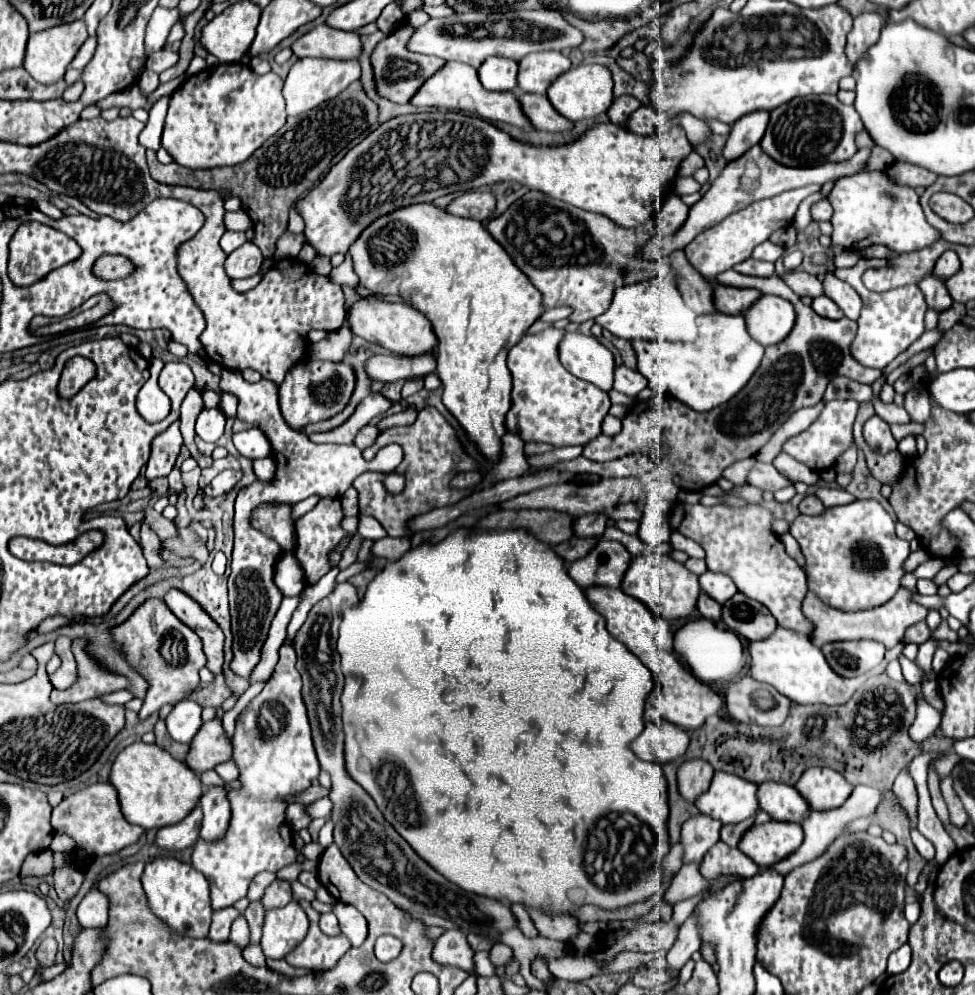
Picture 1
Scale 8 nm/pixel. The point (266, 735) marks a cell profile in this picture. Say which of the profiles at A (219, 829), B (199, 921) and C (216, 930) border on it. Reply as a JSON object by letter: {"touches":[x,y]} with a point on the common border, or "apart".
{"A":{"touches":[229,822]},"B":{"touches":[207,882]},"C":{"touches":[223,908]}}

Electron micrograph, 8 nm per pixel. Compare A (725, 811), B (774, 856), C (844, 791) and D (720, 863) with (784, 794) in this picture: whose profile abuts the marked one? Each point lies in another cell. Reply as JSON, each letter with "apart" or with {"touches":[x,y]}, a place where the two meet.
{"A":{"touches":[756,797]},"B":{"touches":[786,821]},"C":{"touches":[802,796]},"D":"apart"}

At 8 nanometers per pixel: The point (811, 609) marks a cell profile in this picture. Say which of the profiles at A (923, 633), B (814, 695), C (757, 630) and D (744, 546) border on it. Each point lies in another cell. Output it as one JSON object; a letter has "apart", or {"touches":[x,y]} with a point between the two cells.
{"A":{"touches":[909,627]},"B":{"touches":[812,642]},"C":"apart","D":{"touches":[805,616]}}

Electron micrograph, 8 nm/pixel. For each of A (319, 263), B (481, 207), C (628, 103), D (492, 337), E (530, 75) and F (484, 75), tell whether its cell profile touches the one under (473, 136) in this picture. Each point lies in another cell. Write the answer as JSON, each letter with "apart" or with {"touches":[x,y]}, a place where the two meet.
{"A":{"touches":[323,255]},"B":{"touches":[474,189]},"C":{"touches":[615,123]},"D":{"touches":[385,215]},"E":"apart","F":"apart"}

